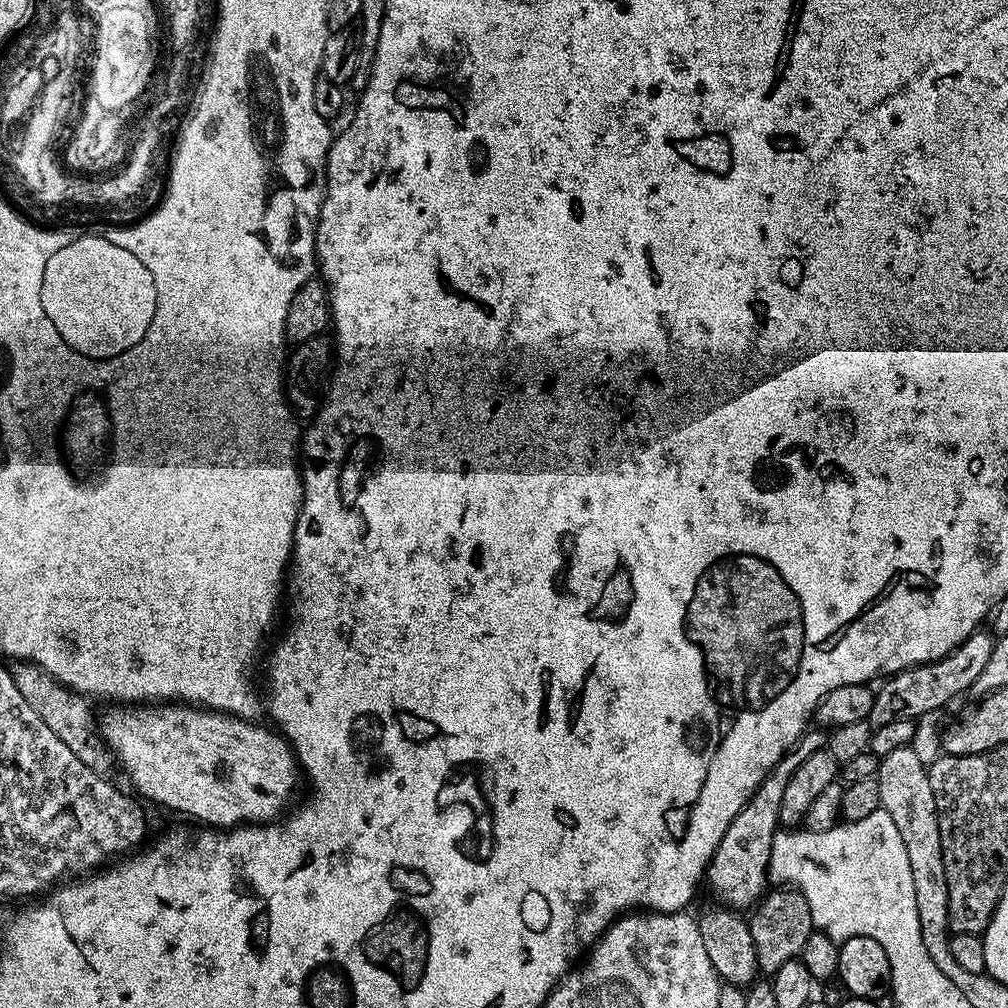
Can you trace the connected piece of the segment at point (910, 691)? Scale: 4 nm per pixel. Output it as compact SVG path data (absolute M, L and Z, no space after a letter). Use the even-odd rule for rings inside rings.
M977 630L956 647L950 656L935 660L932 664L916 664L901 672L887 677L884 684L876 692L877 705L870 717L873 725L884 724L887 720L898 718L916 718L923 710L924 704L932 708L935 704L948 704L960 691L971 689L972 683L982 674L986 662L990 662L990 654L994 650L996 640L993 633L988 630ZM985 631L985 632L984 632ZM936 688L936 689L932 689Z

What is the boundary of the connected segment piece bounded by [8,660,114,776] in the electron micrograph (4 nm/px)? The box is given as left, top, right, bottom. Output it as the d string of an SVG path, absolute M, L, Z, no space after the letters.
M12 660L8 664L8 673L14 679L14 686L22 693L22 698L26 699L38 716L42 718L46 726L54 731L66 746L77 754L82 762L86 763L92 770L100 775L107 775L108 770L114 766L114 757L105 744L93 712L90 710L89 699L80 692L60 684L39 664L30 663L23 660Z

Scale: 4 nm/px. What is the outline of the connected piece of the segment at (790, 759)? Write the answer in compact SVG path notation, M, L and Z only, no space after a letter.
M805 731L797 744L772 767L770 774L766 774L766 778L756 788L755 794L746 802L746 806L738 810L734 822L726 826L726 834L722 834L722 842L718 842L718 850L712 855L712 861L708 863L706 884L712 887L713 894L720 899L717 901L727 909L751 909L759 904L761 896L765 895L769 887L770 846L780 824L782 794L790 778L794 778L794 770L798 770L798 766L802 766L802 762L806 762L810 754L821 751L828 743L827 731L812 731Z

